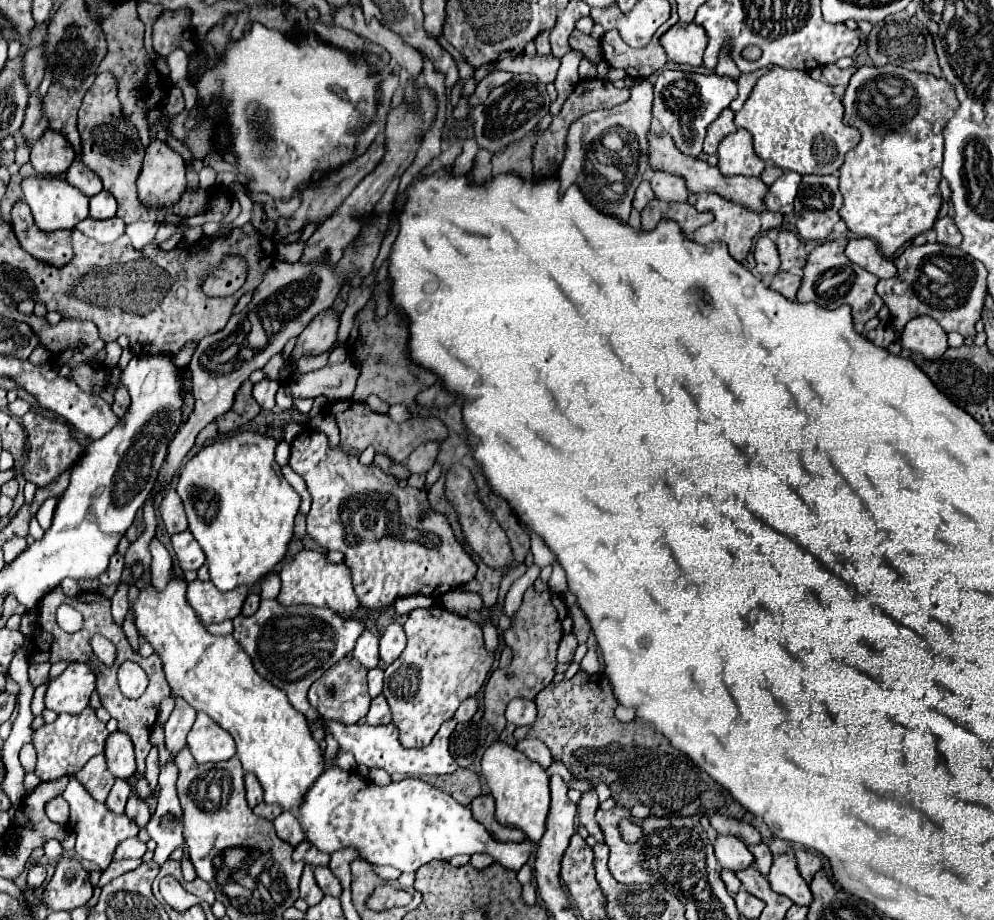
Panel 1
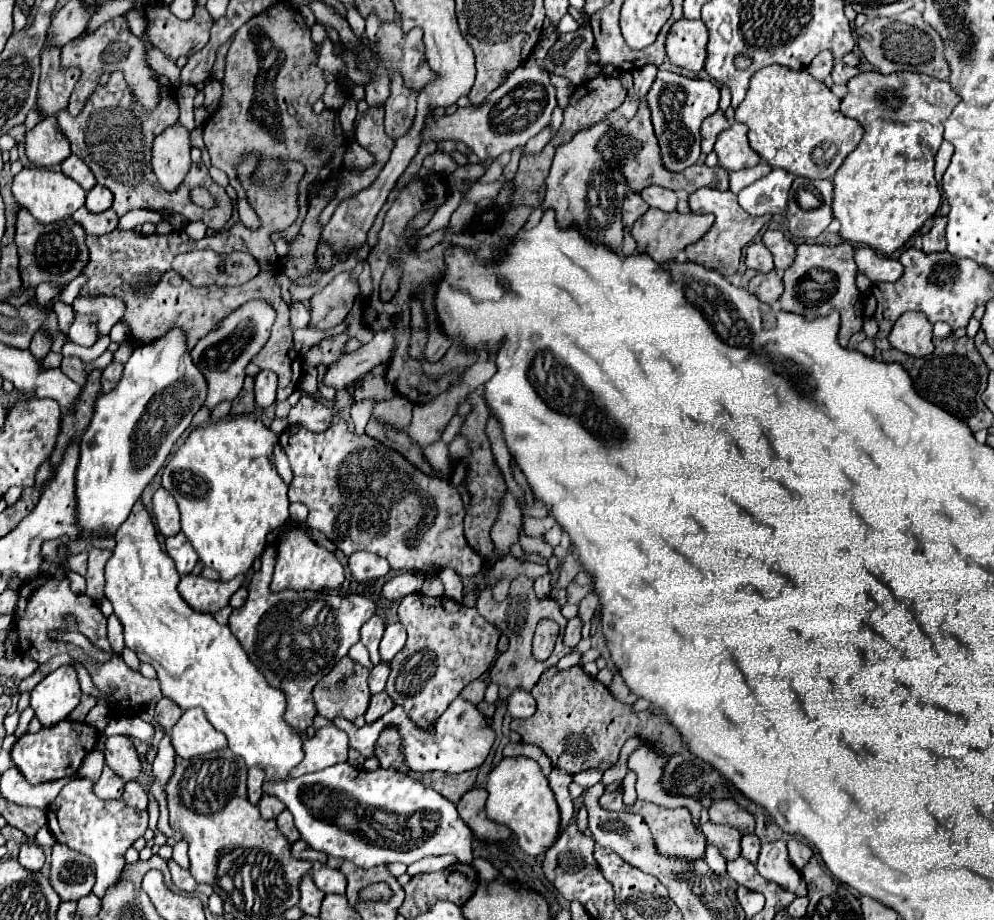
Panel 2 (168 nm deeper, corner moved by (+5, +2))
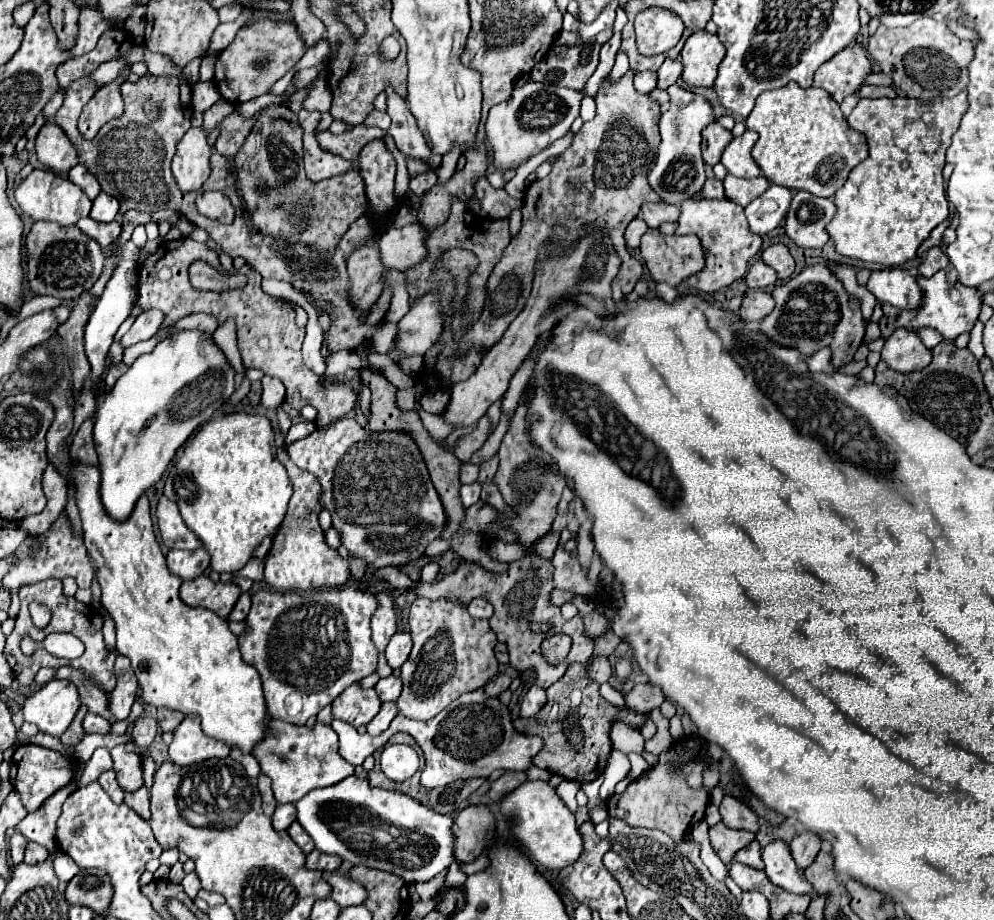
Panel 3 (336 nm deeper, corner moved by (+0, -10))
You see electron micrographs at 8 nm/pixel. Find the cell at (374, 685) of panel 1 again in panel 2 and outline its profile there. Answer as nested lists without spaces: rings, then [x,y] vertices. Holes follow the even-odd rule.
[[[383,661],[371,669],[371,675],[369,675],[371,693],[379,693],[385,689],[389,673],[391,673],[391,667],[389,667],[389,663],[383,663]]]

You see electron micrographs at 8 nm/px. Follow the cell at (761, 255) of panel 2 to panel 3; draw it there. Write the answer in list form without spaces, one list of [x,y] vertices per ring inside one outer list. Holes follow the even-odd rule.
[[[758,259],[758,261],[750,267],[750,271],[748,271],[748,275],[746,275],[746,283],[748,283],[748,287],[752,287],[752,289],[770,287],[770,285],[774,285],[776,281],[778,281],[776,271],[774,271],[772,267],[768,267],[762,259]]]

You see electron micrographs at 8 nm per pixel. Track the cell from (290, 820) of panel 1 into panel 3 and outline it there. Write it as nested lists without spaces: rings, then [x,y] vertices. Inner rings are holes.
[[[294,821],[290,827],[288,827],[288,833],[290,833],[290,837],[292,837],[292,841],[308,855],[312,849],[314,849],[314,843],[312,843],[312,839],[306,835],[306,831],[300,827],[300,823],[298,821]]]

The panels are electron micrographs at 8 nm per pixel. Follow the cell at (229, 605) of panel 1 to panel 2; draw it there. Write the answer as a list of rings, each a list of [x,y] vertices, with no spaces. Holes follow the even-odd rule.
[[[183,575],[179,583],[181,597],[201,613],[217,613],[229,605],[229,597],[241,587],[243,575],[233,577],[231,581],[209,581],[201,575]]]

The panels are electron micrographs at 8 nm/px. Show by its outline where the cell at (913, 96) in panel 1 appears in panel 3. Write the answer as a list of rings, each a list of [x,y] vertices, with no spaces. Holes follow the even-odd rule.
[[[966,91],[958,93],[952,99],[938,97],[930,101],[912,97],[894,97],[894,99],[860,97],[858,105],[848,115],[848,123],[852,129],[866,135],[870,155],[866,161],[856,165],[854,171],[850,171],[850,177],[846,179],[842,189],[838,189],[838,193],[834,195],[838,213],[826,227],[840,255],[880,263],[884,267],[902,265],[914,259],[916,249],[930,235],[930,231],[948,219],[950,211],[942,170],[946,164],[946,149],[950,147],[950,139],[956,133],[966,109],[968,109]]]

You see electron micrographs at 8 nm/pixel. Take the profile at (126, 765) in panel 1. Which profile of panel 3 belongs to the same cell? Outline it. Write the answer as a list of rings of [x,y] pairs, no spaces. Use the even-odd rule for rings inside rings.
[[[134,743],[116,745],[112,749],[112,759],[114,759],[116,779],[126,793],[136,791],[144,785],[144,781],[142,781],[142,759],[140,759],[140,751]]]

